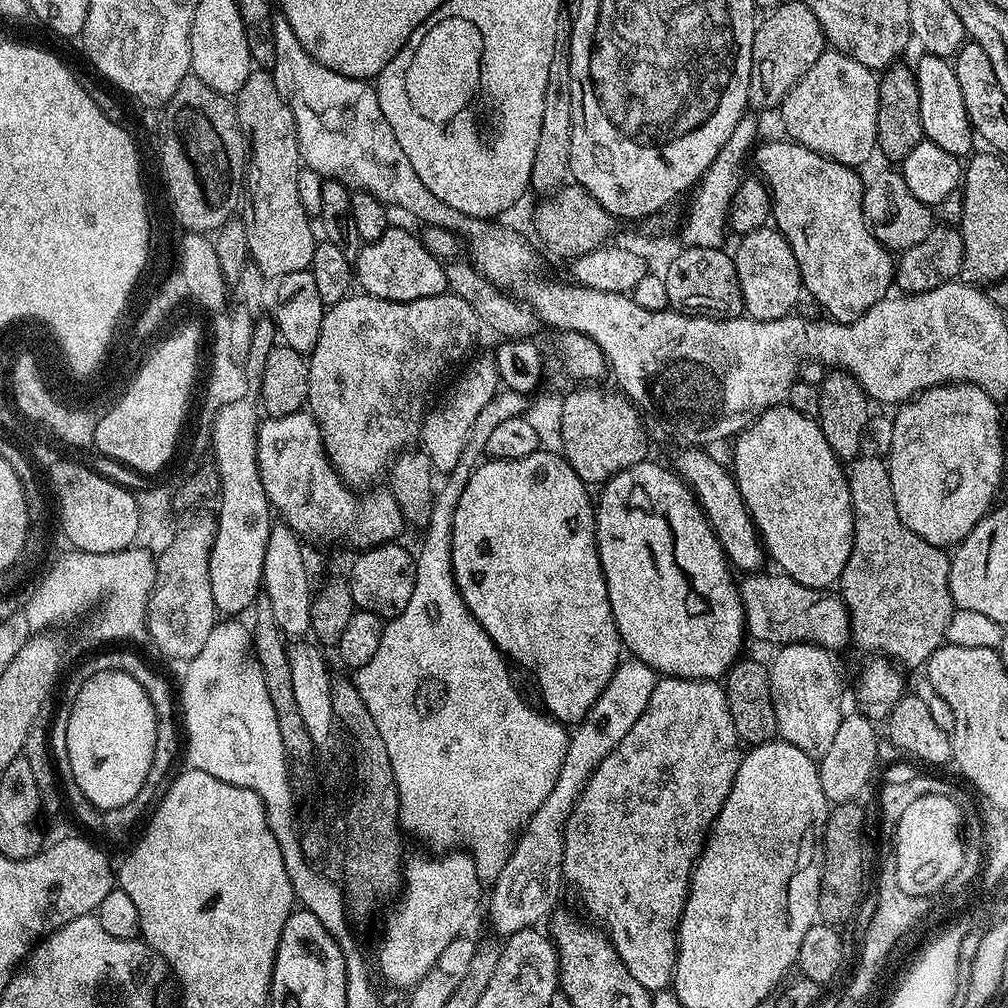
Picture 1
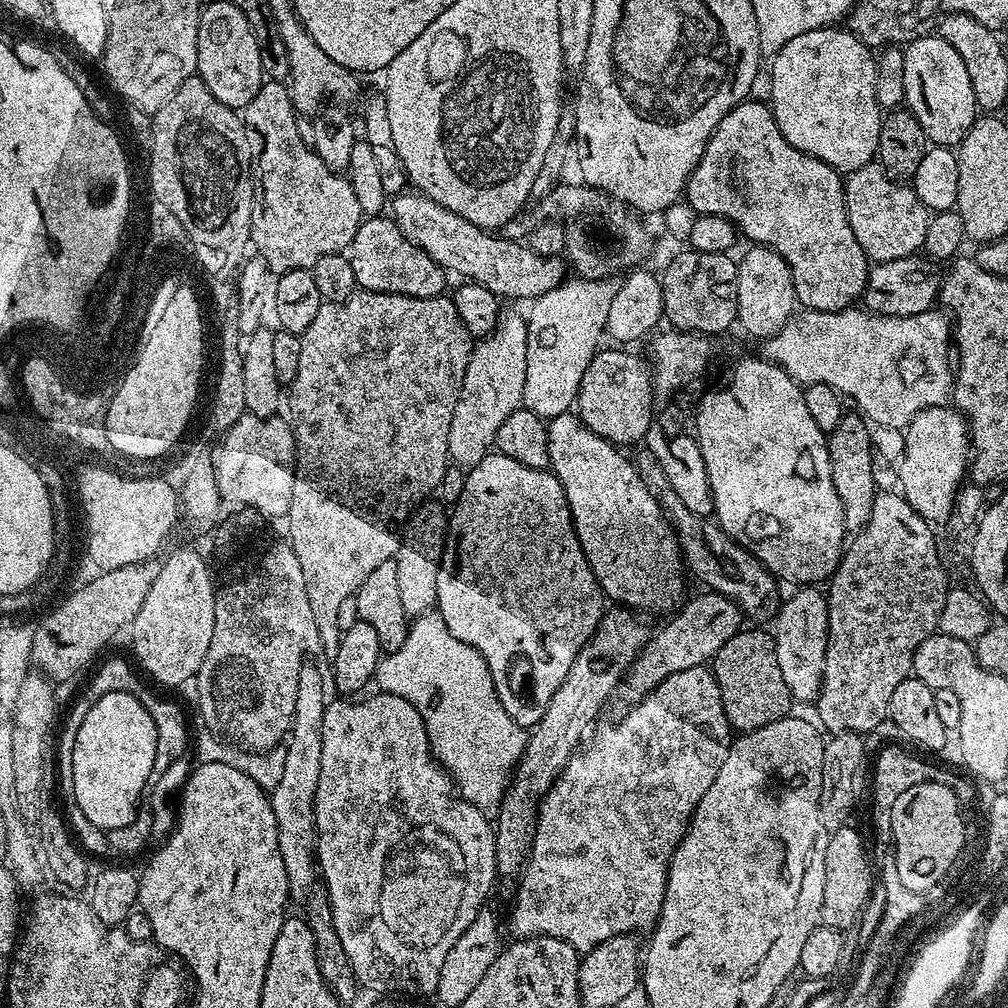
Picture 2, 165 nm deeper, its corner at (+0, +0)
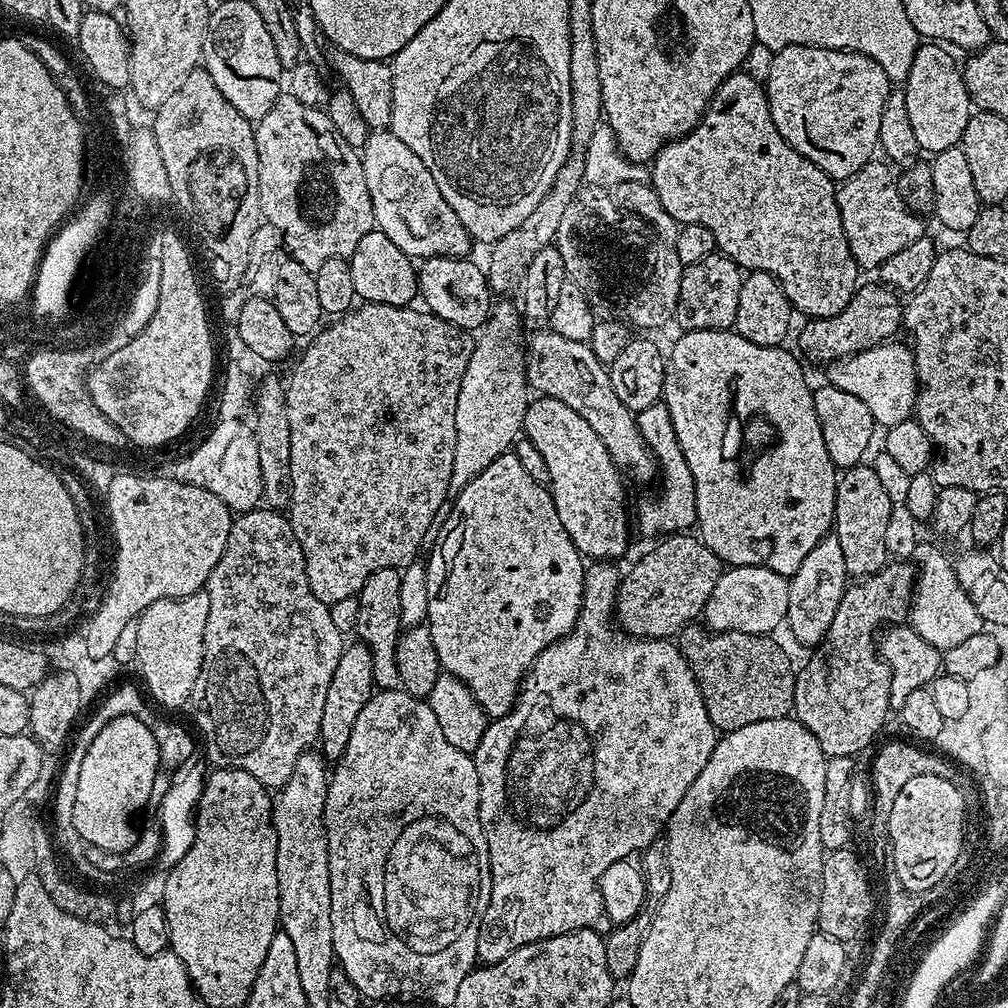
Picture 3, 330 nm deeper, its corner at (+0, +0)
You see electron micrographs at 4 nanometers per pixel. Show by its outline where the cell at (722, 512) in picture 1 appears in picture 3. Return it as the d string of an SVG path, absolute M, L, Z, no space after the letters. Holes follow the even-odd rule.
M662 402L654 406L646 406L646 410L636 413L636 421L642 430L642 438L650 446L660 463L660 493L644 500L640 504L640 532L648 536L659 528L668 534L680 534L696 524L696 491L694 490L694 474L690 474L690 465L686 463L686 454L682 454L682 446L678 446L678 434L674 434L674 422L670 422L670 410Z

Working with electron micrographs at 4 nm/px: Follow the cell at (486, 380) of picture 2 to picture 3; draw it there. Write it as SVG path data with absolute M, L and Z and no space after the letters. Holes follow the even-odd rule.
M502 298L493 305L486 323L477 333L478 338L475 337L455 406L454 466L448 487L451 495L464 489L494 458L509 451L523 431L530 389L526 331L522 322L524 318L517 303Z

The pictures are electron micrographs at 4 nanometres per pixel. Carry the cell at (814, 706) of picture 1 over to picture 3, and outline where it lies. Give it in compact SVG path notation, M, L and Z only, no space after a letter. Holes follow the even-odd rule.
M829 534L818 542L818 546L814 546L814 550L810 550L810 554L806 554L802 566L798 566L798 570L788 581L790 606L786 628L792 631L792 636L798 643L819 645L830 630L830 622L834 622L838 602L842 602L849 580L842 558L842 546L834 534Z

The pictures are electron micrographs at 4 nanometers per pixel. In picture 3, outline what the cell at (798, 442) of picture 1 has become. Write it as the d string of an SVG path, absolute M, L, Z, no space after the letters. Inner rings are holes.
M698 330L684 332L676 340L676 345L666 356L664 366L664 394L662 403L670 410L670 422L674 422L674 434L678 434L678 446L682 446L682 454L686 454L686 463L690 465L690 474L694 474L694 490L696 491L696 524L699 539L728 566L758 566L766 570L774 570L774 574L782 574L791 578L802 566L802 561L818 542L829 535L834 524L834 506L836 505L836 481L838 469L830 462L830 454L826 454L826 441L822 439L822 426L818 426L818 414L814 414L813 389L808 388L808 380L804 377L804 368L787 352L787 347L758 346L754 342L746 342L735 330Z

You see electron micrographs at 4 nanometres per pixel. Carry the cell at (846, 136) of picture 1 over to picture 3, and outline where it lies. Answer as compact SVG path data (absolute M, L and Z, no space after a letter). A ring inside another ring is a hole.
M809 44L786 46L776 53L770 78L766 81L770 118L778 126L778 134L791 148L798 150L814 166L818 166L833 181L850 178L877 155L880 146L878 126L882 126L882 106L890 91L886 70L861 52L845 52L839 48L815 48Z

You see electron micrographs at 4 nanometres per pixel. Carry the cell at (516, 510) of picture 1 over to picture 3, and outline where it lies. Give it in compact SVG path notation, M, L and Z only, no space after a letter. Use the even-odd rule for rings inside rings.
M509 450L504 455L494 458L490 466L482 470L477 477L451 501L452 513L443 517L440 528L440 541L432 552L432 557L427 557L427 570L429 582L429 608L427 625L430 638L434 638L434 650L438 650L441 669L451 676L463 680L464 685L472 691L476 700L482 706L484 713L492 720L502 718L516 705L516 698L522 691L522 685L532 663L551 644L557 644L567 632L572 631L580 610L584 607L584 577L586 575L586 560L580 555L574 542L570 542L570 534L566 534L566 526L558 518L558 510L554 510L552 493L545 485L538 483L526 470L522 470L522 462L518 462L515 451Z

